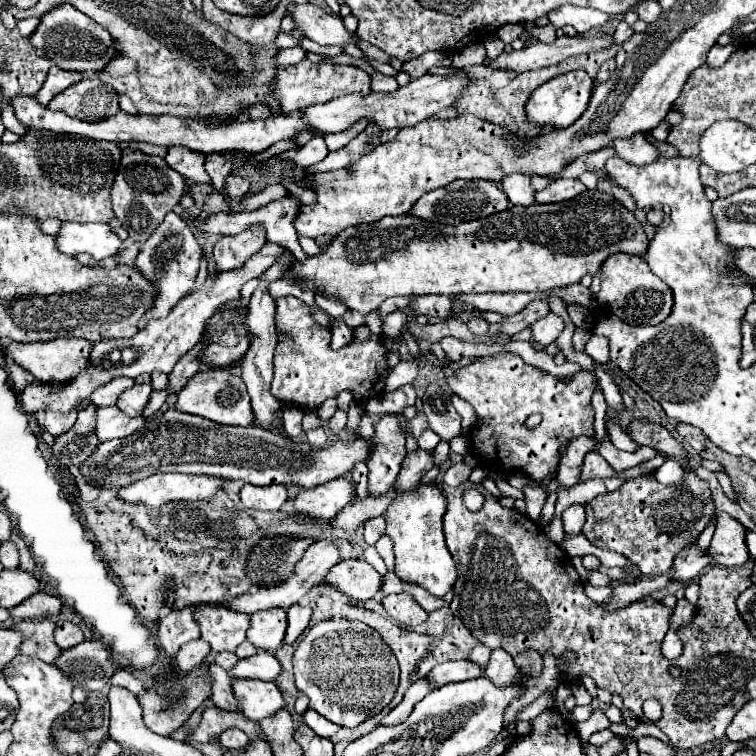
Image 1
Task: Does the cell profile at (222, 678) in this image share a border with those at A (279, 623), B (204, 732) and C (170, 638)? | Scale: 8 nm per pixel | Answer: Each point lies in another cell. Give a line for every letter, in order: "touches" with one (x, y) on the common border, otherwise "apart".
A: apart
B: touches (224, 710)
C: apart

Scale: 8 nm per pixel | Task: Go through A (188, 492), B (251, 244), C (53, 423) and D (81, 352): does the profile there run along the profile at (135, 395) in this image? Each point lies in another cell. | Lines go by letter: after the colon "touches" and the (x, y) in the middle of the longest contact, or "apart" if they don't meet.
A: apart
B: apart
C: apart
D: apart

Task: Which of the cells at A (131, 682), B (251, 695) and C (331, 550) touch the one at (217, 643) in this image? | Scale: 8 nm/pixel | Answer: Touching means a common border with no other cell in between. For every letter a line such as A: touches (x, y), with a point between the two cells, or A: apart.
A: apart
B: apart
C: touches (234, 611)

